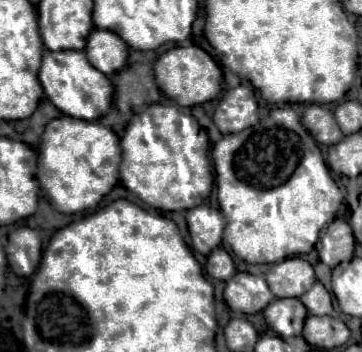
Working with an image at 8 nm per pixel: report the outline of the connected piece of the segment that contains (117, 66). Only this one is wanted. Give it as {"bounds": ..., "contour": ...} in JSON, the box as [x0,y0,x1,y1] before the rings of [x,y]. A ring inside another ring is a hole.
{"bounds":[86,29,128,75],"contour":[[[94,29],[86,43],[88,61],[106,75],[120,71],[128,59],[128,45],[112,31]]]}

